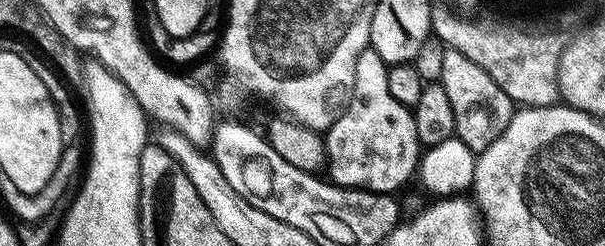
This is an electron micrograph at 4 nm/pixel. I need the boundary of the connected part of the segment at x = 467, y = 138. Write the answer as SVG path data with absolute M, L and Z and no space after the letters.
M450 49L444 50L439 82L449 96L449 105L453 105L454 138L460 139L470 151L476 153L489 149L489 145L493 145L493 141L505 133L511 116L517 110L505 89L501 89L501 85L497 85L497 81L493 81L493 77L489 77L481 65L473 65L465 53Z

